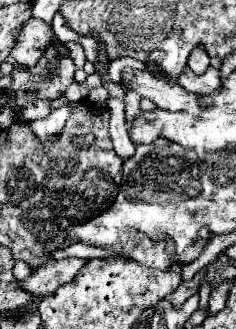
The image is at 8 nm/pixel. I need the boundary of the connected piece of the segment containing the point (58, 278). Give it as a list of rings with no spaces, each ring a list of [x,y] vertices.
[[[63,259],[63,261],[47,261],[41,267],[33,269],[31,275],[23,281],[19,281],[19,287],[27,289],[33,295],[47,297],[55,293],[61,285],[67,285],[73,281],[73,277],[79,273],[79,269],[85,265],[85,259]]]

